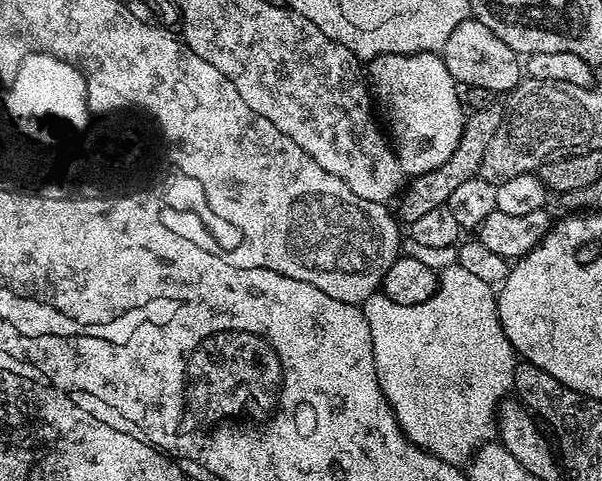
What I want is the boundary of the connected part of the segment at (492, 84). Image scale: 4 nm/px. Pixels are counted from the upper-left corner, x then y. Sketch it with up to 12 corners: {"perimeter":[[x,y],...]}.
{"perimeter":[[460,21],[440,54],[455,84],[509,93],[520,56],[488,25]]}

